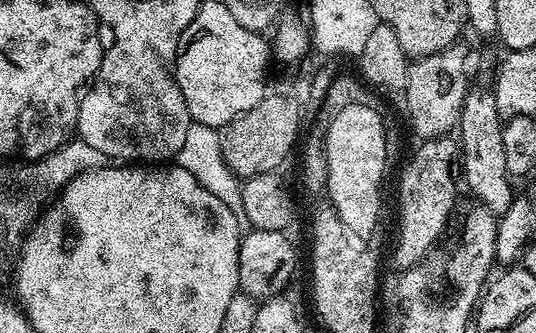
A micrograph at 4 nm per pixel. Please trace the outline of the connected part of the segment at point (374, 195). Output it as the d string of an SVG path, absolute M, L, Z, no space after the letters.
M350 103L342 110L335 112L332 119L326 123L324 140L326 149L322 152L324 165L328 167L328 183L326 195L332 198L331 210L335 211L344 224L354 229L358 237L368 239L371 231L380 223L380 186L384 183L384 170L390 166L386 151L386 129L384 128L385 116L370 105Z

